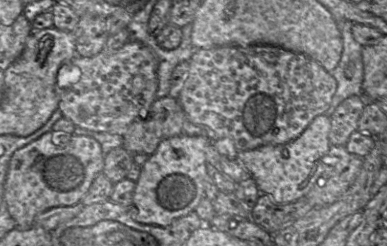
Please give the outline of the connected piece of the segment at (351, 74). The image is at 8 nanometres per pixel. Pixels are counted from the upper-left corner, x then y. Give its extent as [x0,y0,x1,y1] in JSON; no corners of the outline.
[325,21,364,116]

